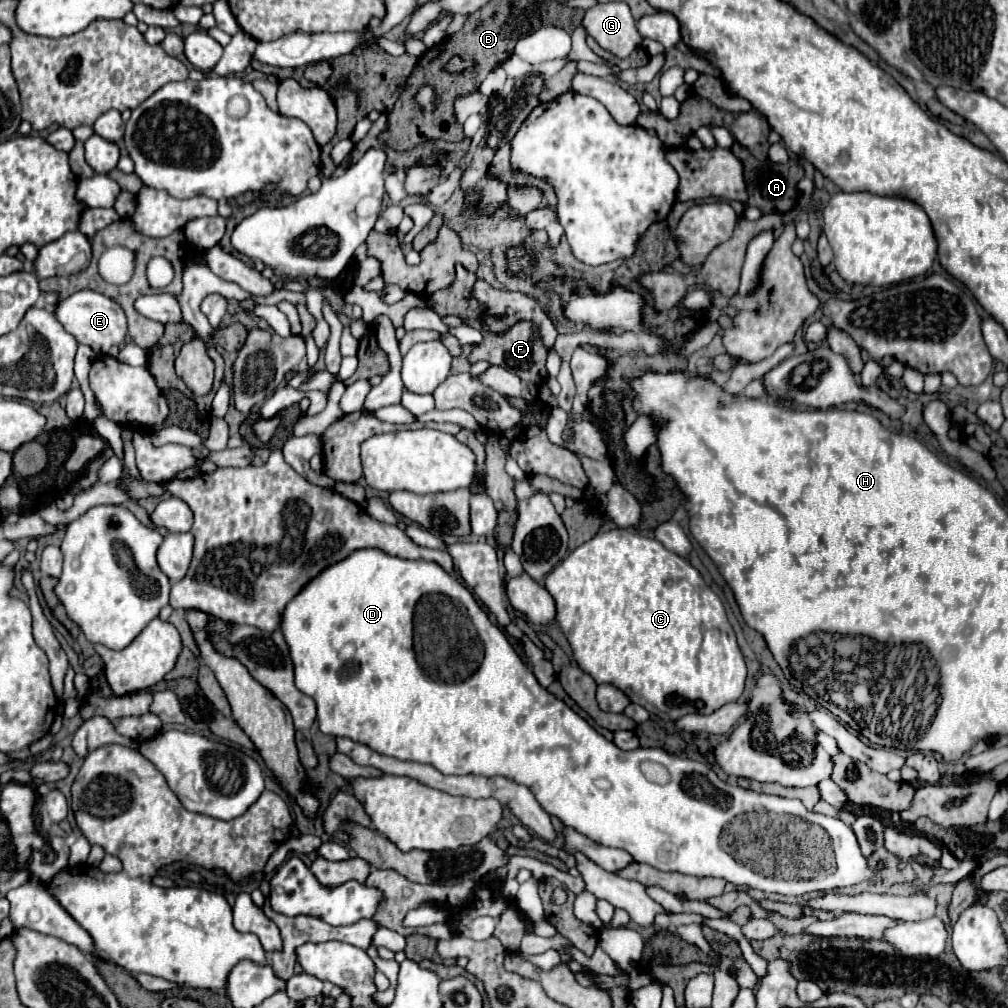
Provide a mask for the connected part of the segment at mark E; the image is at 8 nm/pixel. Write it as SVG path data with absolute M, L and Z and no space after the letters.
M77 291L65 299L61 299L55 307L55 317L59 323L83 345L89 345L97 355L109 353L113 345L125 341L127 335L127 319L123 309L109 297L93 291Z

